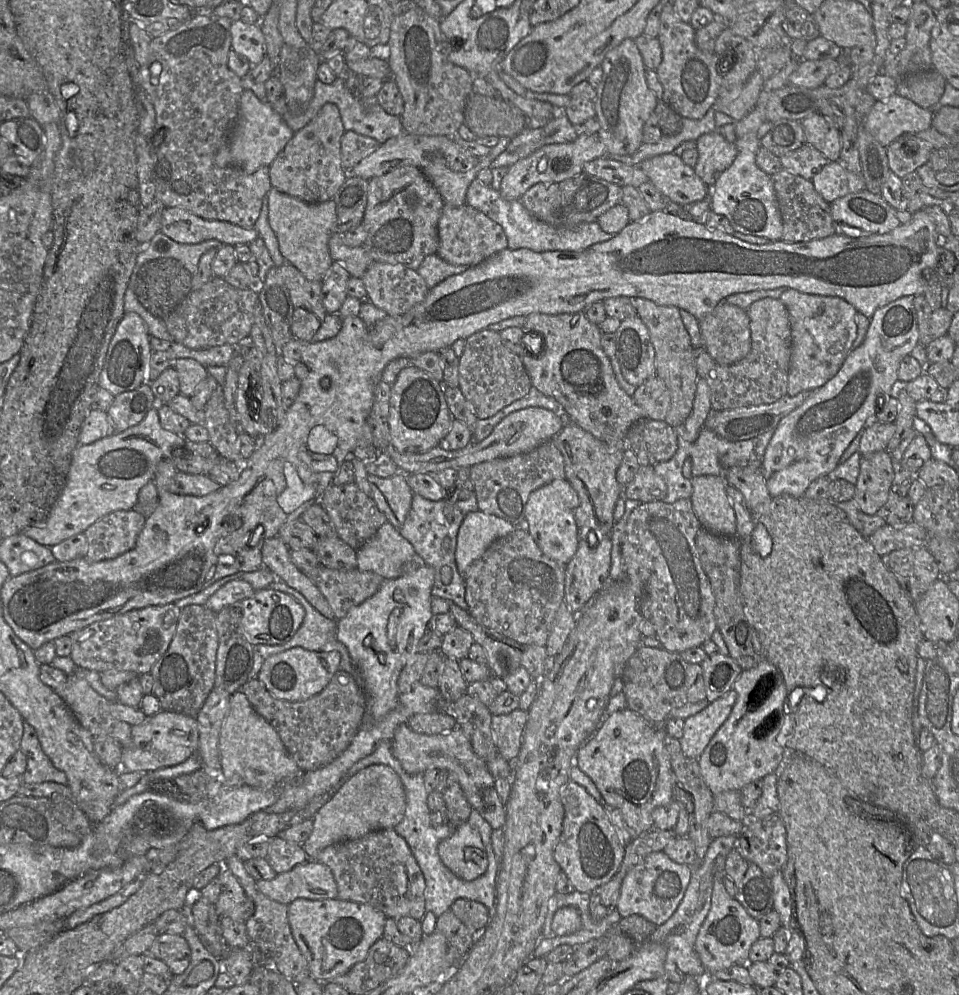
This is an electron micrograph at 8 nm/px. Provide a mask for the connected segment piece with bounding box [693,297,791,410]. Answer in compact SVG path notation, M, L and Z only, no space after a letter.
M766 297L753 302L746 309L746 312L750 320L751 349L742 360L732 365L721 365L709 355L705 347L693 348L696 372L708 384L712 410L728 410L769 404L787 395L791 359L791 327L788 311L779 299Z

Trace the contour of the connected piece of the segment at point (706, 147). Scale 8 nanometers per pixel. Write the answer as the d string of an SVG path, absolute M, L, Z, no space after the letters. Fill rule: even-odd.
M718 131L701 135L696 140L698 160L693 170L707 186L712 186L720 174L731 166L737 148Z

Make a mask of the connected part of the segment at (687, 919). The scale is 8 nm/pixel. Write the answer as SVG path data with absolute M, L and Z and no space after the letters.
M725 836L711 840L702 862L692 867L693 873L691 880L677 909L665 923L658 925L646 940L661 943L666 947L667 973L673 973L674 970L677 970L684 975L692 975L699 979L707 977L707 971L696 952L695 941L699 929L711 907L711 895L715 874L718 872L723 873L726 856L731 850L735 849L736 840L737 836Z

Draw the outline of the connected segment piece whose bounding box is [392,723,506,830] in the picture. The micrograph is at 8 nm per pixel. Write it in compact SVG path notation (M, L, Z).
M405 723L395 731L392 746L394 757L409 774L423 774L429 769L446 769L454 773L473 809L480 813L493 830L504 828L505 803L495 788L495 778L489 771L487 763L474 752L470 740L460 729L448 733L426 735L413 731L408 723Z

